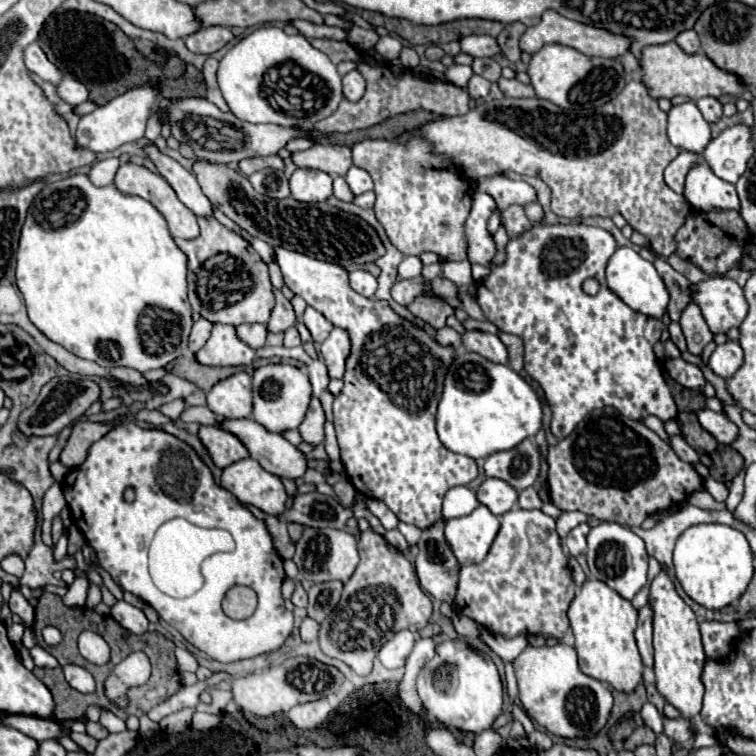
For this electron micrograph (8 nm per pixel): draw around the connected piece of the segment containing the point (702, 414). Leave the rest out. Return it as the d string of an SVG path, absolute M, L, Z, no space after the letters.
M702 409L698 411L698 421L700 425L710 431L720 443L734 443L738 439L738 427L722 413L714 413L710 409Z

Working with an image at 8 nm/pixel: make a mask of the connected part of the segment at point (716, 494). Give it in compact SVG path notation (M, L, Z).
M706 479L706 489L708 489L708 493L716 499L716 501L726 501L726 497L728 497L728 487L724 485L724 483L720 483L720 481L714 481L714 479Z

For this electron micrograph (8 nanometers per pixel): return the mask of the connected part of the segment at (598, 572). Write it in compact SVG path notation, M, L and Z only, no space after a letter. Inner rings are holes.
M600 521L590 527L586 559L590 567L590 577L606 583L618 591L624 599L632 599L648 581L648 553L644 541L628 527L614 521Z

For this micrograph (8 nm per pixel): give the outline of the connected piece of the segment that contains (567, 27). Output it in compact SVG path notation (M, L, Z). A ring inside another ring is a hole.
M546 11L542 15L542 21L538 25L526 29L526 33L520 39L520 49L522 51L528 51L528 53L536 53L546 43L568 45L568 47L574 47L580 53L592 55L592 57L620 57L620 55L628 53L628 49L634 43L634 39L632 37L626 37L626 35L618 35L618 33L606 31L606 29L598 29L598 27L592 27L592 25L584 25L580 21L566 19L562 15L556 15L556 11Z

